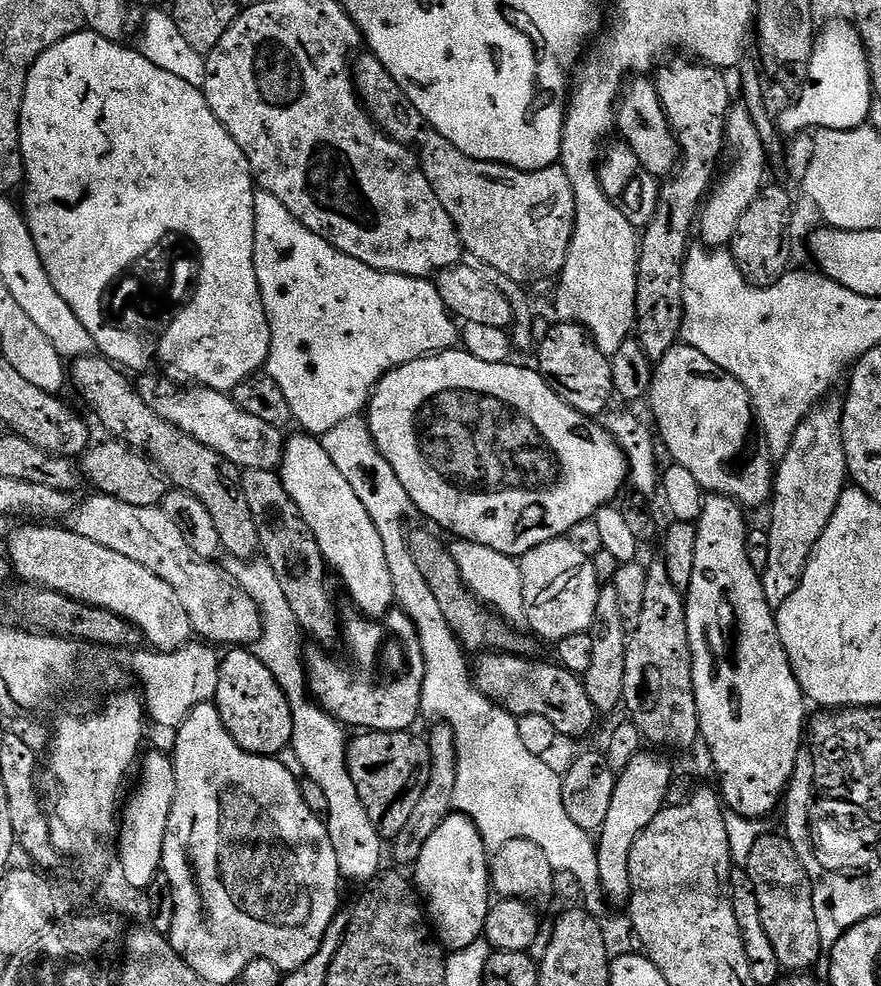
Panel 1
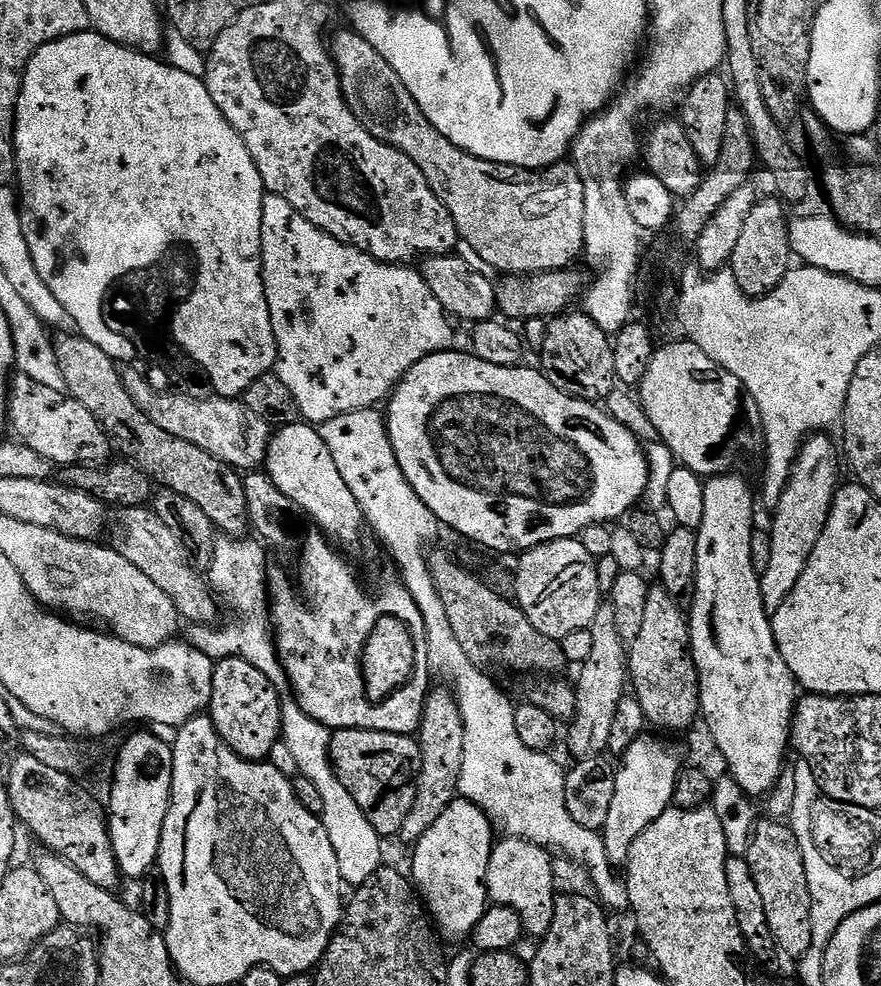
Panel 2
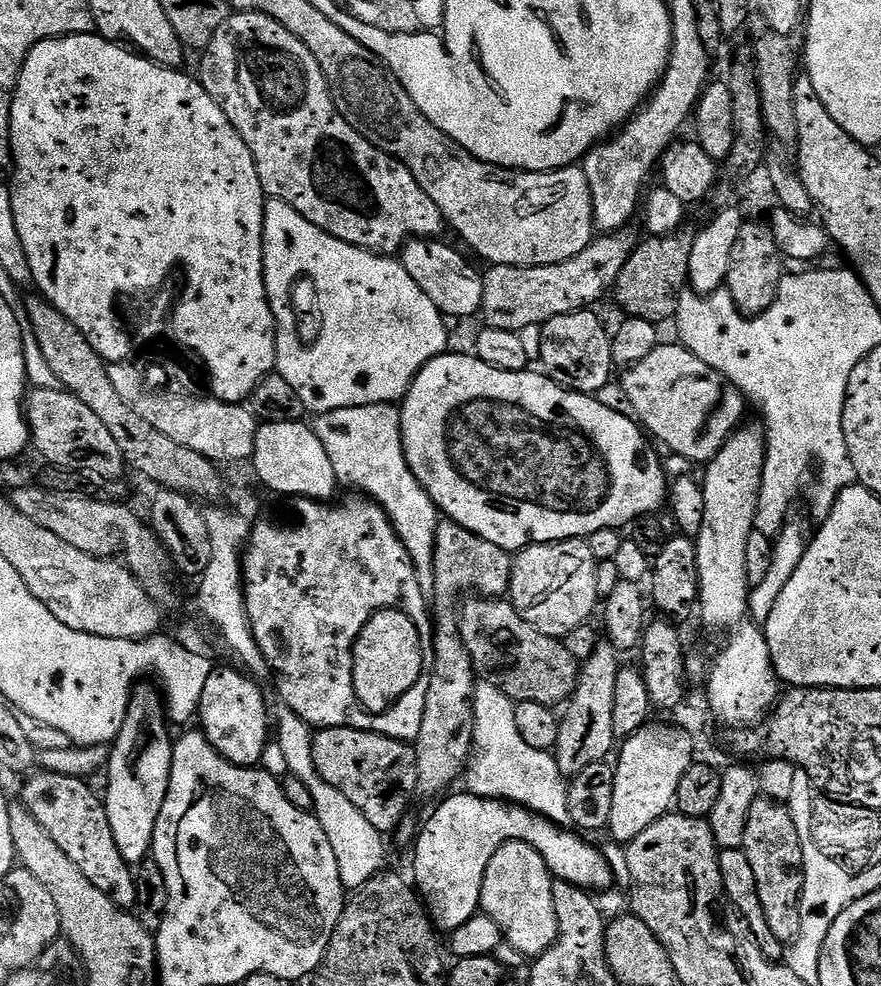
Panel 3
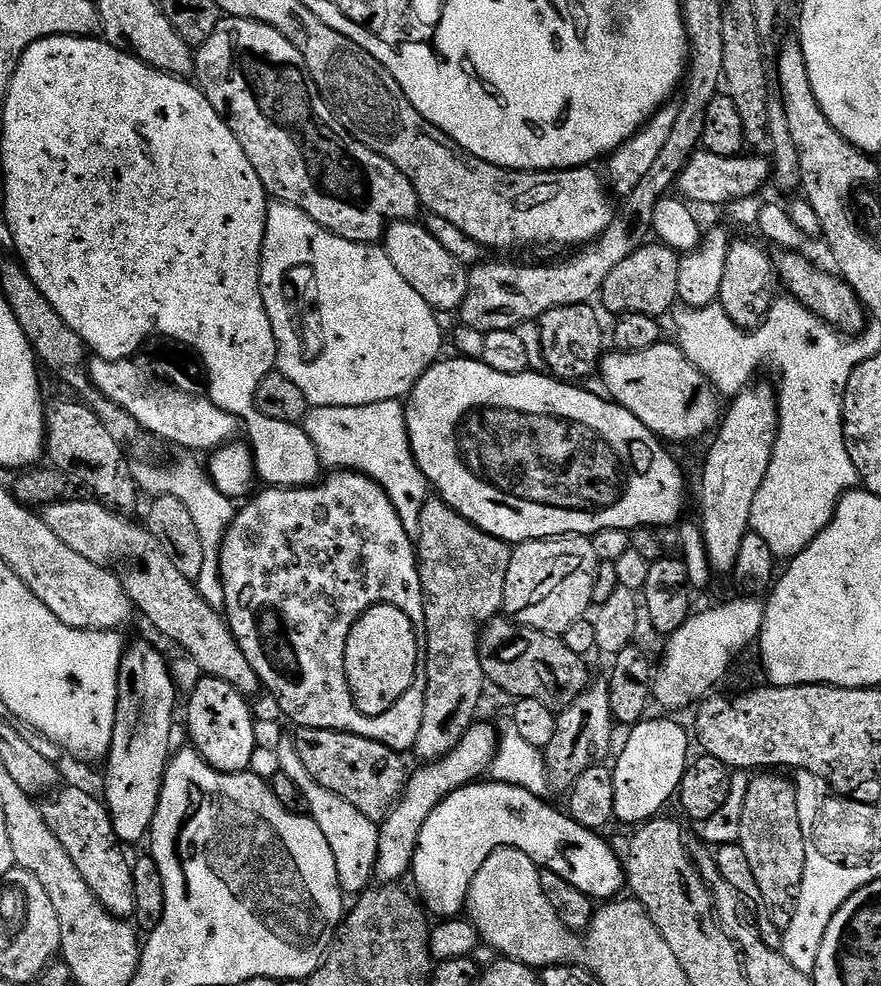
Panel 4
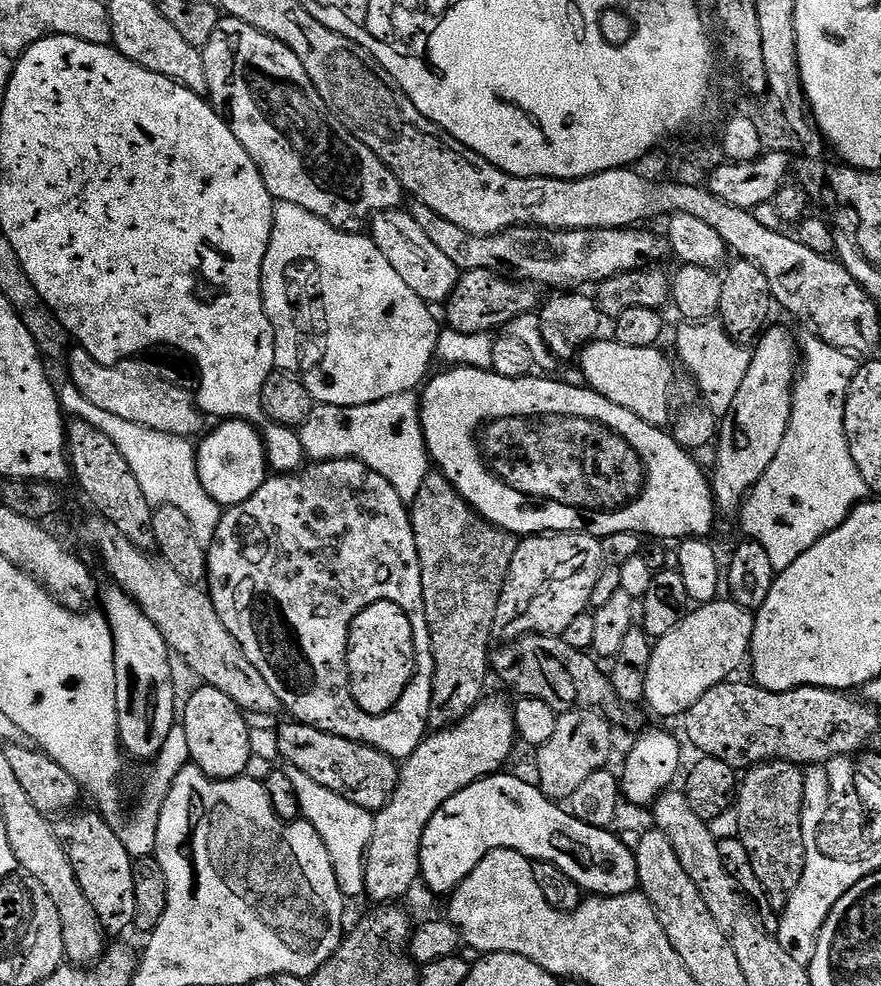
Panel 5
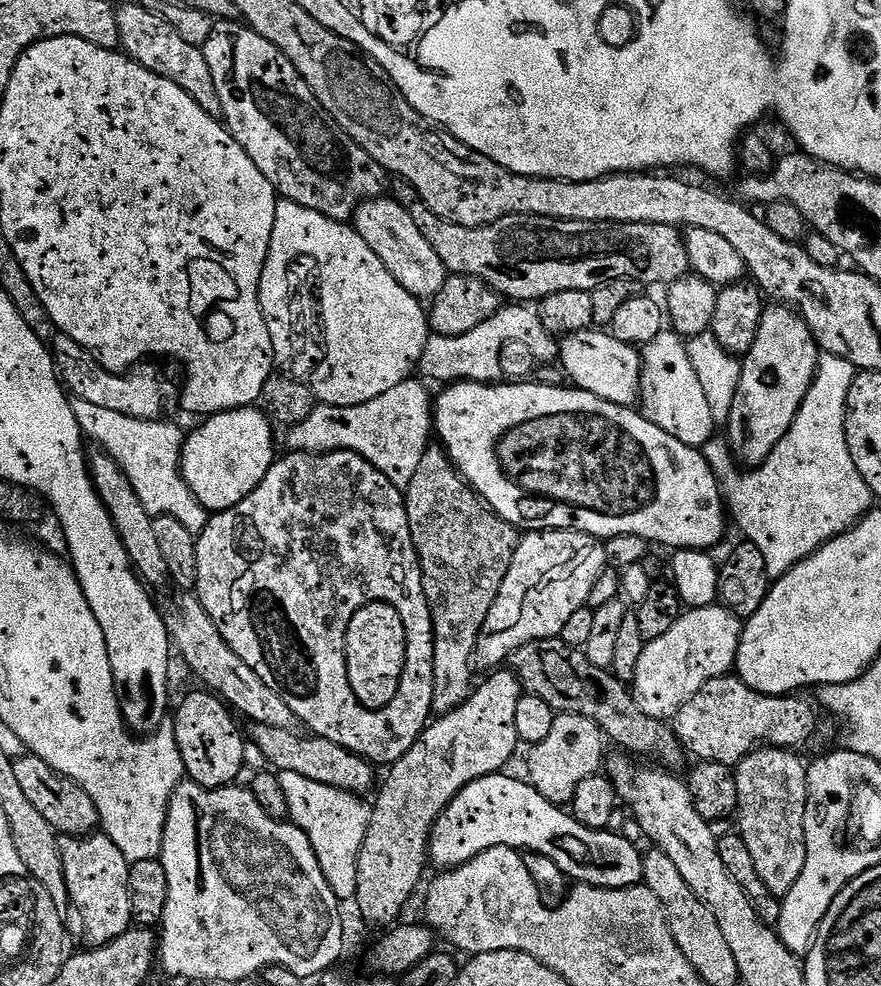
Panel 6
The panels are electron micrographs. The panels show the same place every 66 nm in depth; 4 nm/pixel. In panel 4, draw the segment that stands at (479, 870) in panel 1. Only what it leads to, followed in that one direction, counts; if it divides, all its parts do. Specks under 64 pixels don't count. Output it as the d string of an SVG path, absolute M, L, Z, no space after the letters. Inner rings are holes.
M477 782L467 784L464 788L454 790L426 818L426 826L418 834L418 846L412 859L410 880L416 883L415 891L425 909L436 918L456 918L465 911L466 897L470 882L474 882L474 874L482 870L482 862L490 858L490 854L499 848L517 848L529 858L536 861L541 869L558 874L570 882L570 886L578 886L582 894L592 897L596 902L608 902L621 895L626 888L624 860L616 857L616 852L603 840L599 831L584 828L571 816L551 808L547 799L541 798L513 784L495 782Z

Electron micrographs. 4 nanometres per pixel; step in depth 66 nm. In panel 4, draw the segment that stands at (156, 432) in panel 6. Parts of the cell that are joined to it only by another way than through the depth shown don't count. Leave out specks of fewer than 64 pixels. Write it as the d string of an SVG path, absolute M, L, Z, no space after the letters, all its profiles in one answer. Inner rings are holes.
M184 450L179 453L173 464L132 464L132 476L136 480L136 487L141 493L149 492L149 497L169 496L178 498L186 510L190 510L194 518L194 526L198 526L198 534L202 538L202 554L206 569L206 595L208 604L217 610L224 607L224 587L220 581L220 548L224 545L224 535L228 527L234 522L238 511L237 505L226 494L218 490L213 484L203 463L199 464L193 453Z

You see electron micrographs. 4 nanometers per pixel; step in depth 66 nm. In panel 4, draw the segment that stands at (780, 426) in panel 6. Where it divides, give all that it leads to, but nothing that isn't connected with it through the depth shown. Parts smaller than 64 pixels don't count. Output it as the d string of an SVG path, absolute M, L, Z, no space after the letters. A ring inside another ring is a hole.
M753 383L738 393L727 405L715 433L716 441L704 460L704 477L700 480L700 517L708 558L717 573L731 573L738 558L738 546L750 530L750 506L754 494L770 470L770 458L780 428L778 392L768 384Z

